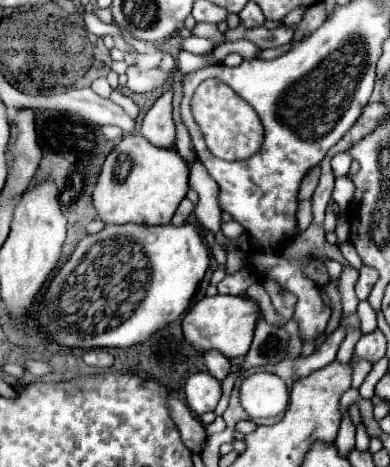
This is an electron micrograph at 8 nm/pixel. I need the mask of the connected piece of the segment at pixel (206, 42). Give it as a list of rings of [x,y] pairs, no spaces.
[[[192,36],[188,40],[184,40],[182,44],[184,50],[195,54],[204,54],[216,48],[216,42],[210,38],[200,38],[200,36]]]

